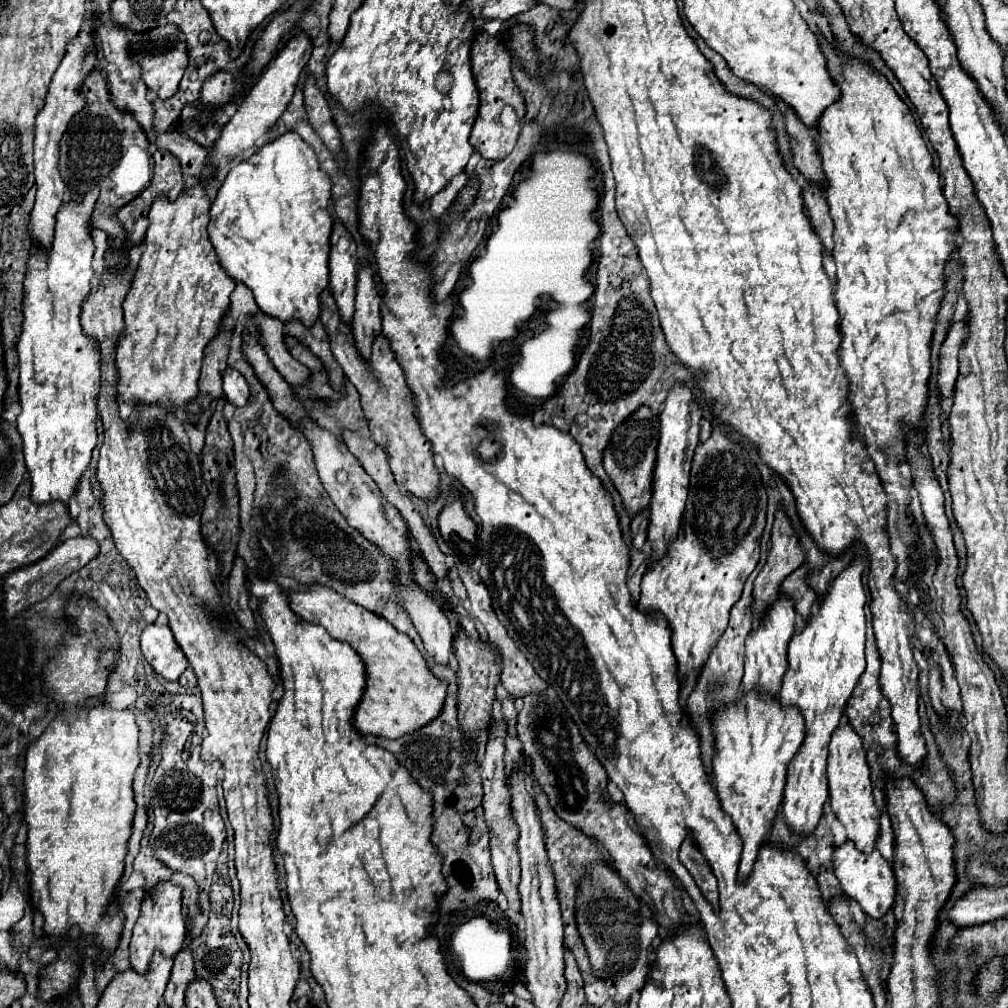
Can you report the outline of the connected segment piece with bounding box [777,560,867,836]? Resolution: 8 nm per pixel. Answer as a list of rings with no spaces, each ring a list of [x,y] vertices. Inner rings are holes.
[[[855,560],[847,570],[843,570],[831,584],[827,598],[821,602],[819,610],[809,618],[809,622],[793,634],[789,642],[789,668],[783,676],[783,686],[777,694],[781,698],[779,702],[783,706],[795,706],[799,708],[803,720],[805,720],[805,740],[801,744],[799,754],[795,760],[791,760],[789,770],[787,770],[787,786],[785,786],[785,796],[781,804],[781,814],[785,824],[791,828],[791,832],[799,836],[807,836],[807,832],[815,832],[821,816],[825,802],[829,800],[829,790],[827,790],[827,744],[831,740],[833,730],[837,728],[841,716],[843,716],[843,706],[847,698],[851,696],[863,668],[865,668],[865,590],[861,584],[861,572],[863,564]]]

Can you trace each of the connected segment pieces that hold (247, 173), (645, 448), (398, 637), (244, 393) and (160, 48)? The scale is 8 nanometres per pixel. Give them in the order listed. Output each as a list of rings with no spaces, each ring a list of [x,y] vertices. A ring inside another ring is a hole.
[[[285,132],[273,142],[259,148],[257,154],[233,166],[219,188],[219,194],[211,206],[209,238],[219,254],[219,262],[227,274],[251,288],[257,306],[287,322],[299,318],[303,324],[311,326],[319,318],[319,294],[323,288],[331,286],[339,312],[347,324],[351,324],[355,312],[355,282],[357,282],[357,246],[337,218],[333,224],[331,212],[331,180],[319,170],[319,162],[311,146],[307,146],[297,132]],[[343,238],[347,238],[347,248],[343,248]]]
[[[645,406],[645,408],[639,408],[625,424],[621,424],[615,430],[603,454],[605,472],[611,478],[615,490],[619,492],[623,508],[629,512],[629,516],[637,516],[649,506],[657,442],[659,442],[659,422],[657,422],[657,416]]]
[[[309,584],[305,592],[287,590],[291,610],[307,622],[323,626],[335,640],[347,642],[365,664],[365,690],[355,708],[353,726],[363,734],[399,738],[431,722],[443,706],[447,684],[437,680],[417,646],[391,624],[373,612],[363,616],[363,608],[345,596],[339,596],[325,584]]]
[[[235,368],[225,370],[225,374],[223,374],[223,392],[225,392],[225,398],[237,408],[247,404],[247,400],[249,400],[249,386],[247,386],[245,378]]]
[[[163,24],[141,34],[133,34],[129,38],[129,52],[131,58],[141,66],[141,76],[149,90],[157,92],[161,100],[167,100],[177,92],[187,68],[187,44],[183,32],[175,24]]]

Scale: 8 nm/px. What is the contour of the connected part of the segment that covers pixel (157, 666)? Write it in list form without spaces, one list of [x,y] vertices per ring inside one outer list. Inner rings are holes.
[[[147,626],[141,634],[141,650],[153,670],[165,680],[177,682],[189,666],[181,648],[175,644],[169,626]]]

